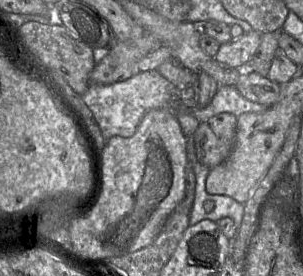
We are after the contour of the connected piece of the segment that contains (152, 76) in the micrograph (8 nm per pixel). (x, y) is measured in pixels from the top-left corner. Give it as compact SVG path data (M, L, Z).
M150 70L113 84L90 83L82 98L91 109L103 137L108 141L113 136L131 137L143 116L152 109L165 109L174 115L174 110L169 106L169 100L173 96L179 96L179 90L158 70Z

